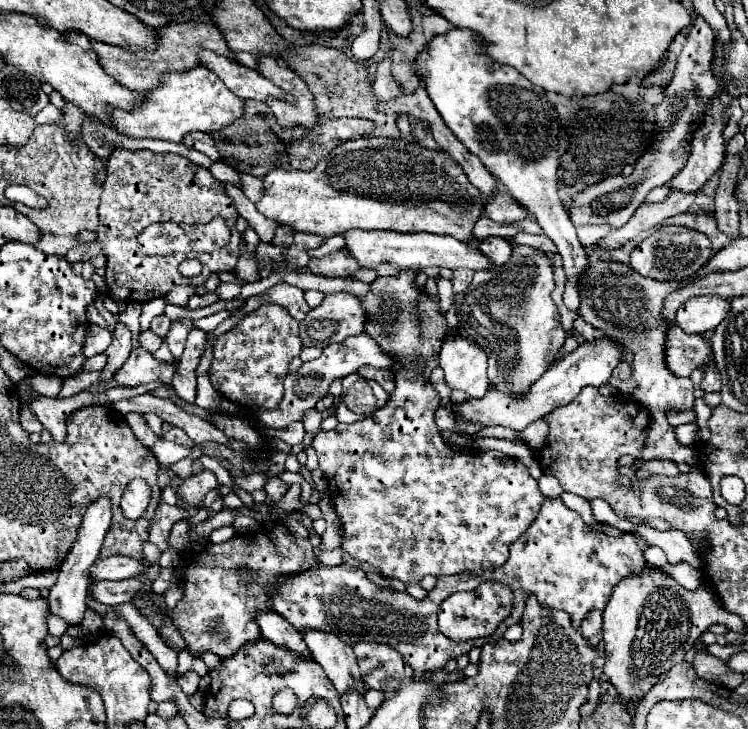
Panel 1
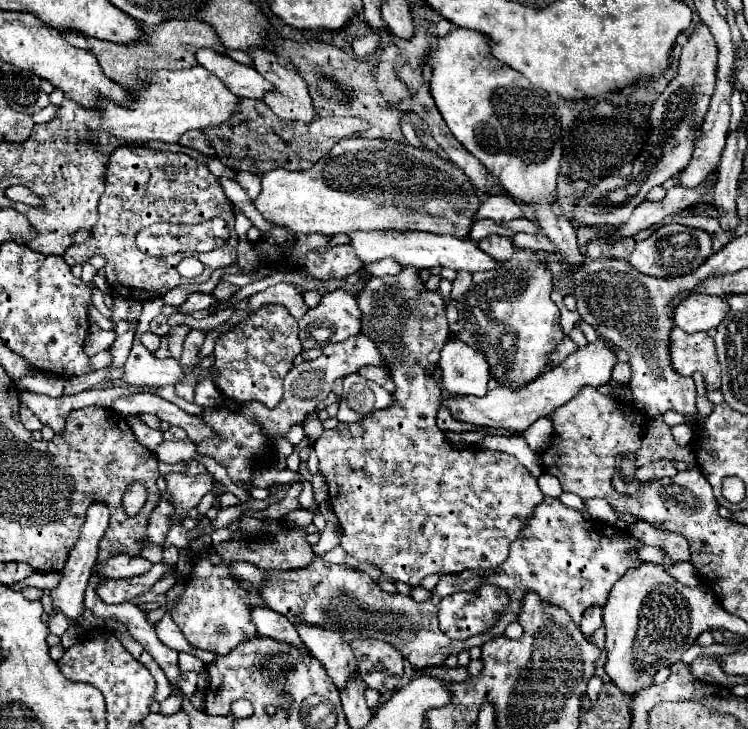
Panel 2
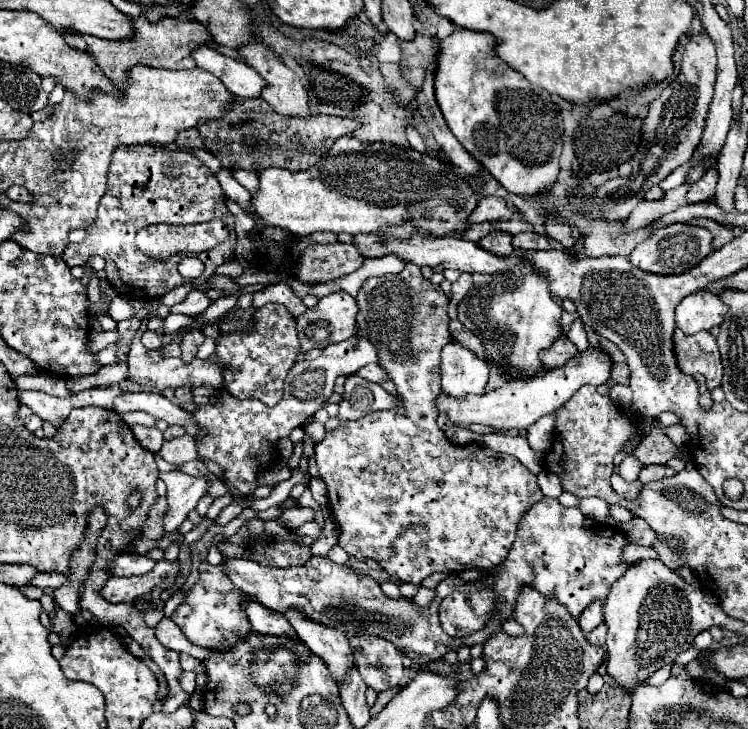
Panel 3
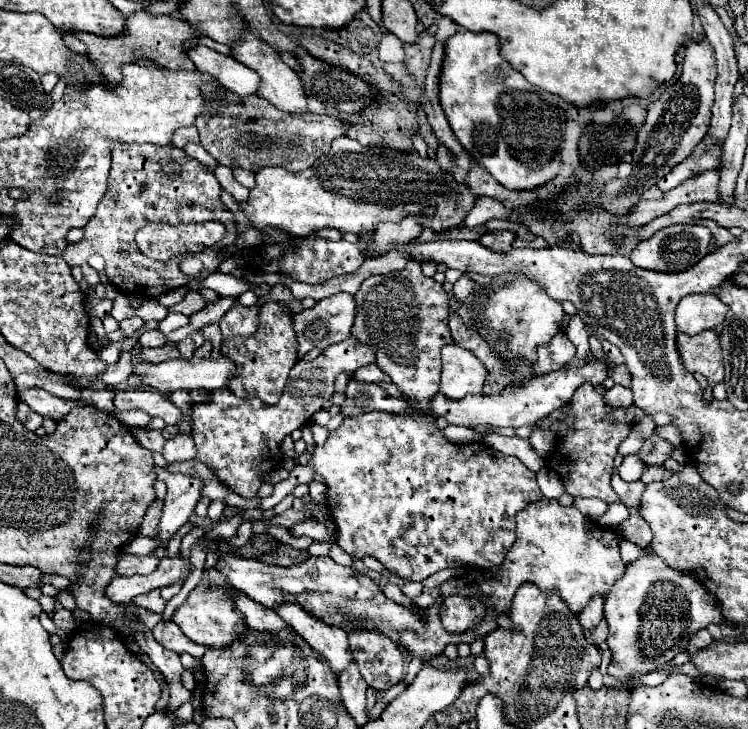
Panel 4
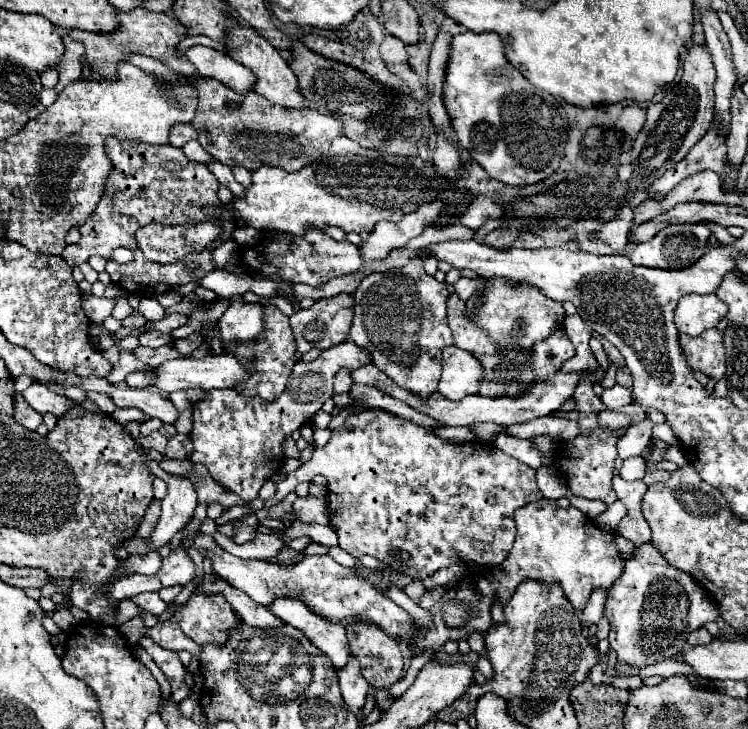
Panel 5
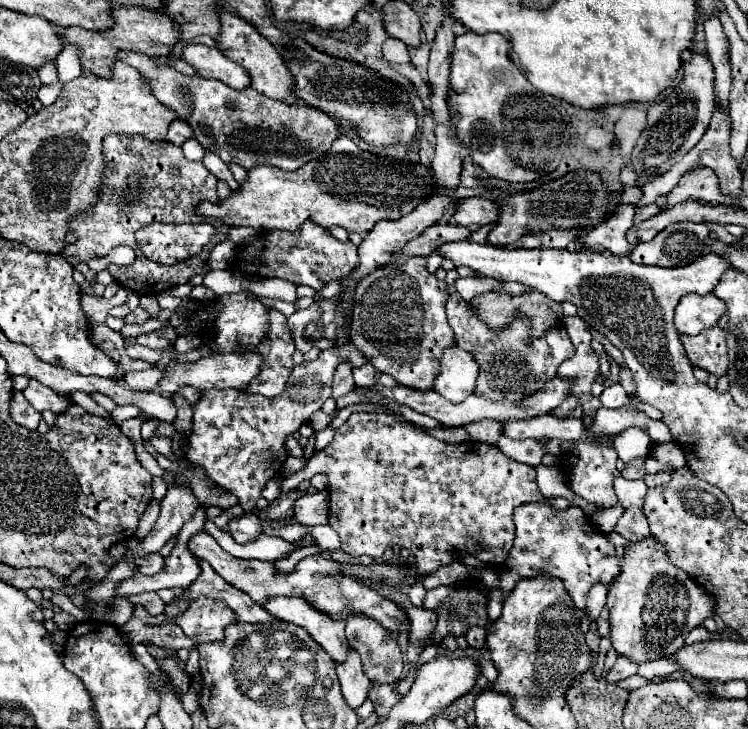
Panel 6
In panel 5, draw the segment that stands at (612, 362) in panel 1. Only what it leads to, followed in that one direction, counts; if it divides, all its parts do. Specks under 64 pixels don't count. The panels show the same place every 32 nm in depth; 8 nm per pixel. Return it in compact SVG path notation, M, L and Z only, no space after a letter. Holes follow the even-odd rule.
M368 364L368 366L362 366L358 370L352 372L352 378L358 382L358 384L372 384L380 390L384 390L388 396L392 398L398 398L398 400L404 400L406 404L410 404L414 410L418 412L424 412L428 416L432 416L434 420L438 422L444 422L446 426L474 426L478 422L492 422L492 424L498 424L502 428L506 426L512 426L512 424L524 424L524 422L530 422L534 418L540 418L540 416L550 416L552 412L560 410L560 406L572 398L572 392L574 388L578 386L578 382L584 378L584 376L590 376L592 382L600 382L604 378L604 370L598 366L596 370L584 370L584 372L554 372L552 376L548 376L548 380L542 380L542 382L536 382L532 384L528 390L520 392L520 396L512 398L512 396L496 396L496 398L486 398L486 396L478 396L478 394L472 394L472 396L466 396L464 400L460 402L452 402L444 396L440 396L438 392L432 394L430 398L418 398L418 396L412 396L410 392L402 390L400 386L396 386L384 372L380 372L374 364Z

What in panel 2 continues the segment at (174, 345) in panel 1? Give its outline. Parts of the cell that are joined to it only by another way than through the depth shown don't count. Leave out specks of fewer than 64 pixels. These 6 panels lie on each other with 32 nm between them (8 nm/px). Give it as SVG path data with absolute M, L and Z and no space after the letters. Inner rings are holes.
M177 326L168 333L168 349L173 358L180 359L183 351L184 338L190 332L190 326Z

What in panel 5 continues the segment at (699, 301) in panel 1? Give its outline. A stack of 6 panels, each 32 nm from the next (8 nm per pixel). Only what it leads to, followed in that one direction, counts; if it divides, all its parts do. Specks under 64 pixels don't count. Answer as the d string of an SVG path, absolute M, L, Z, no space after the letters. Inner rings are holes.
M688 294L676 306L678 332L696 336L708 328L716 328L726 316L726 304L716 294Z

